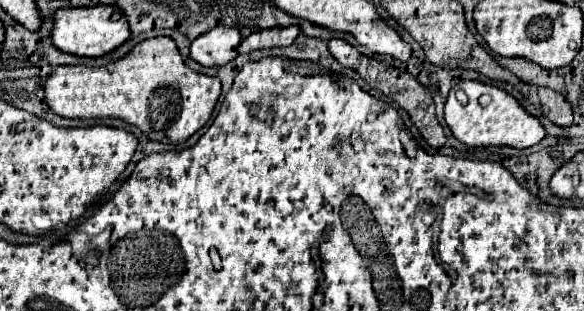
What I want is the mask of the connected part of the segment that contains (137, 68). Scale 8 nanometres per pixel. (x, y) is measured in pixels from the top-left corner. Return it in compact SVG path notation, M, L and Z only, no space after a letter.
M150 38L140 42L126 58L116 60L106 68L84 68L76 66L58 66L46 80L46 104L52 112L64 118L120 118L132 126L138 126L146 138L164 144L182 144L194 132L198 132L212 116L214 106L220 98L220 80L212 76L198 74L190 70L174 44L172 38Z

